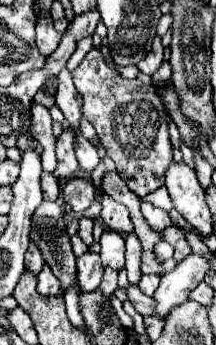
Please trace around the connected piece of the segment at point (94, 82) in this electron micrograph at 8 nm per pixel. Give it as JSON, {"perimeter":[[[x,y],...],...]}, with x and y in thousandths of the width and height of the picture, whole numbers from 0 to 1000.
{"perimeter":[[[431,139],[338,203],[347,255],[384,278],[384,336],[431,359],[449,394],[532,470],[551,510],[644,574],[764,533],[764,493],[801,464],[801,429],[773,383],[773,336],[718,249],[671,249],[653,232],[588,232],[532,214],[477,174],[468,145]]]}

